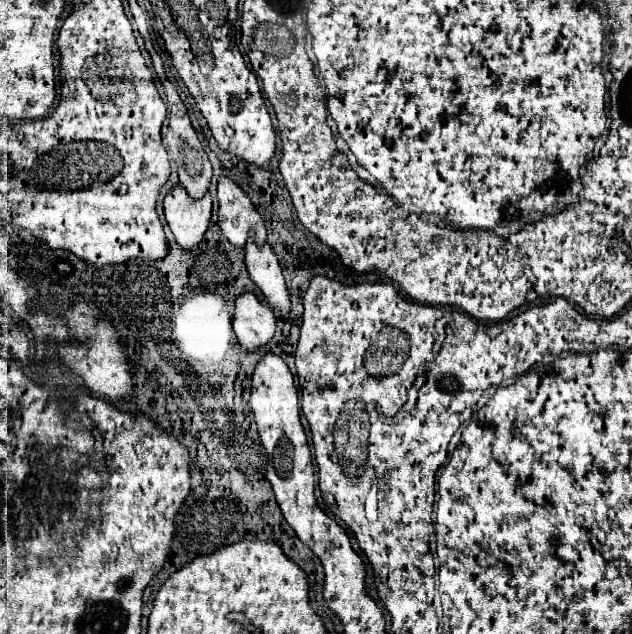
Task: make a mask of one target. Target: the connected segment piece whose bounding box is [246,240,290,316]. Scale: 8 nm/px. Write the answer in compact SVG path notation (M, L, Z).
M254 240L246 244L246 268L252 282L260 288L272 308L280 308L284 316L290 312L290 294L282 276L282 268L270 244L256 246Z

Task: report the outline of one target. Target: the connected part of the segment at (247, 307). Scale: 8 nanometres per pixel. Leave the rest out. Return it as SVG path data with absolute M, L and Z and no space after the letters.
M252 292L242 294L236 300L234 334L244 352L258 352L264 348L276 330L276 318L272 308L258 300Z

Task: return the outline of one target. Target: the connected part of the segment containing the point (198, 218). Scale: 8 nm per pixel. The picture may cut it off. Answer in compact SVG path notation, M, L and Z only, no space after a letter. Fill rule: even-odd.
M176 186L166 194L164 216L176 242L184 250L192 252L202 242L204 232L208 230L210 224L210 210L212 210L210 196L204 196L200 202L188 200L188 192L184 192L182 186Z

